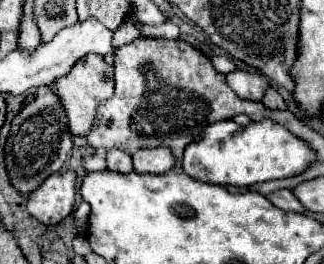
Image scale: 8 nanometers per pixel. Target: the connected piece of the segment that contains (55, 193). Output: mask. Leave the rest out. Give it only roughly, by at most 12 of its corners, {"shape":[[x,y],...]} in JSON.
{"shape":[[51,174],[27,210],[47,226],[73,212],[75,174]]}

